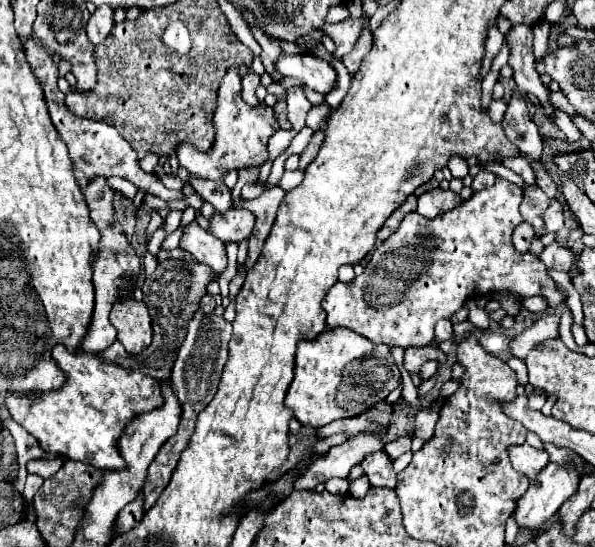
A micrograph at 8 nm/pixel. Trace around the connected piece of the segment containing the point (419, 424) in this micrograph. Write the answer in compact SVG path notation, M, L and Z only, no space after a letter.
M425 409L415 417L414 437L412 439L412 452L422 449L424 444L433 436L436 422L439 419L439 411Z

